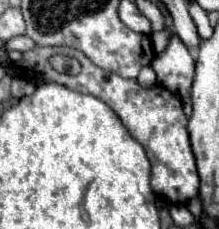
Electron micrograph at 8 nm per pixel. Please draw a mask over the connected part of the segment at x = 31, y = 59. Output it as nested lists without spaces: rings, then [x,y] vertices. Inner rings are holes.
[[[37,46],[35,50],[25,52],[23,60],[17,64],[31,74],[37,72],[37,74],[45,76],[47,82],[57,82],[57,84],[63,84],[71,90],[79,90],[83,94],[91,94],[91,96],[97,96],[99,100],[107,102],[115,110],[115,114],[121,118],[125,128],[143,144],[147,158],[151,162],[151,188],[155,194],[161,194],[175,204],[185,204],[199,194],[199,176],[197,176],[195,156],[193,156],[191,142],[189,142],[187,116],[183,114],[181,100],[175,94],[171,94],[165,88],[161,90],[159,86],[141,88],[135,80],[127,80],[117,74],[107,76],[105,70],[95,66],[83,52],[71,50],[71,48]],[[55,54],[77,58],[81,62],[81,72],[77,76],[67,76],[67,74],[55,72],[53,66],[49,64],[49,58]]]

